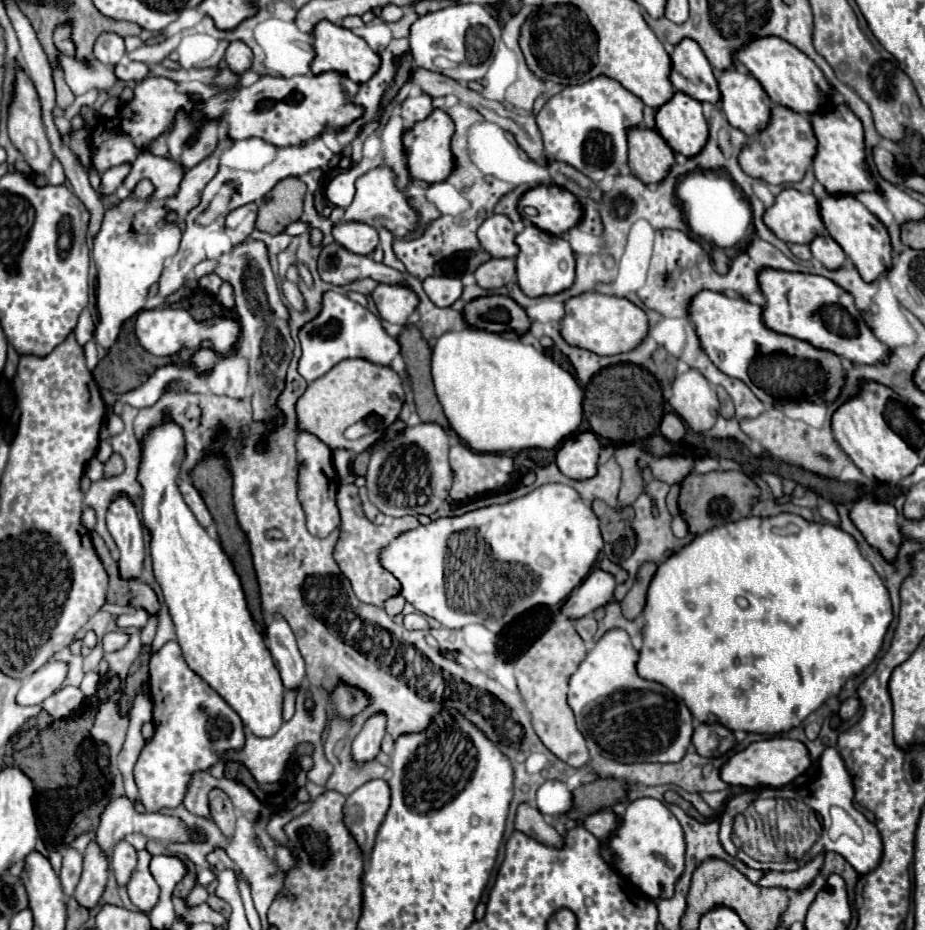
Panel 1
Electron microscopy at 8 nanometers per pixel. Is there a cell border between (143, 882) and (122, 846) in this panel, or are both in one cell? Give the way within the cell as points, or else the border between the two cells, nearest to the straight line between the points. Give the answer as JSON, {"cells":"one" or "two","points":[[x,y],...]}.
{"cells":"two","points":[[126,886],[129,884],[129,881],[131,880],[131,877],[133,876],[135,869],[137,868],[138,852]]}

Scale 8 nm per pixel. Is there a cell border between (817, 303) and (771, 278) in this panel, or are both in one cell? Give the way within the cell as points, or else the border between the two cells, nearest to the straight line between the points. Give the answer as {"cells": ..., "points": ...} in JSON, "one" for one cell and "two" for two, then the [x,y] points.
{"cells":"one","points":[[812,293],[790,278]]}

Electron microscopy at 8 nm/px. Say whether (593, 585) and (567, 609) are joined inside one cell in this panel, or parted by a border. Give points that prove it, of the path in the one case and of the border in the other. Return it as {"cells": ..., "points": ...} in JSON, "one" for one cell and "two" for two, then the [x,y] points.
{"cells":"one","points":[[581,603]]}

